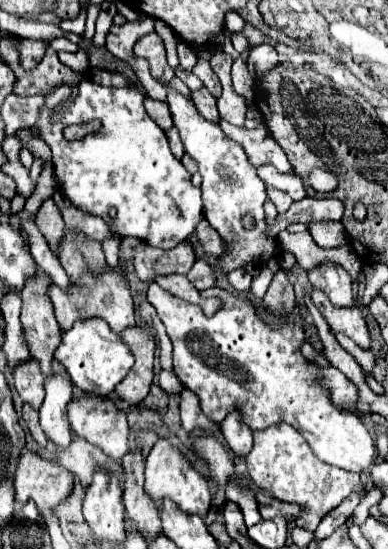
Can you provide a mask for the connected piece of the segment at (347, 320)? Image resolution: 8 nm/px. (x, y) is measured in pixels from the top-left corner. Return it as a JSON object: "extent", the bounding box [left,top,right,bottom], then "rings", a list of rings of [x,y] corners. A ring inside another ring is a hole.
{"extent":[311,289,371,349],"rings":[[[313,289],[311,297],[313,297],[313,303],[317,305],[317,309],[323,313],[323,317],[329,321],[333,333],[341,331],[341,333],[349,335],[363,349],[369,349],[369,345],[371,345],[369,331],[367,331],[363,315],[361,315],[361,311],[357,307],[353,307],[353,309],[341,309],[337,305],[333,305],[325,297],[325,293],[321,293],[319,289]]]}

